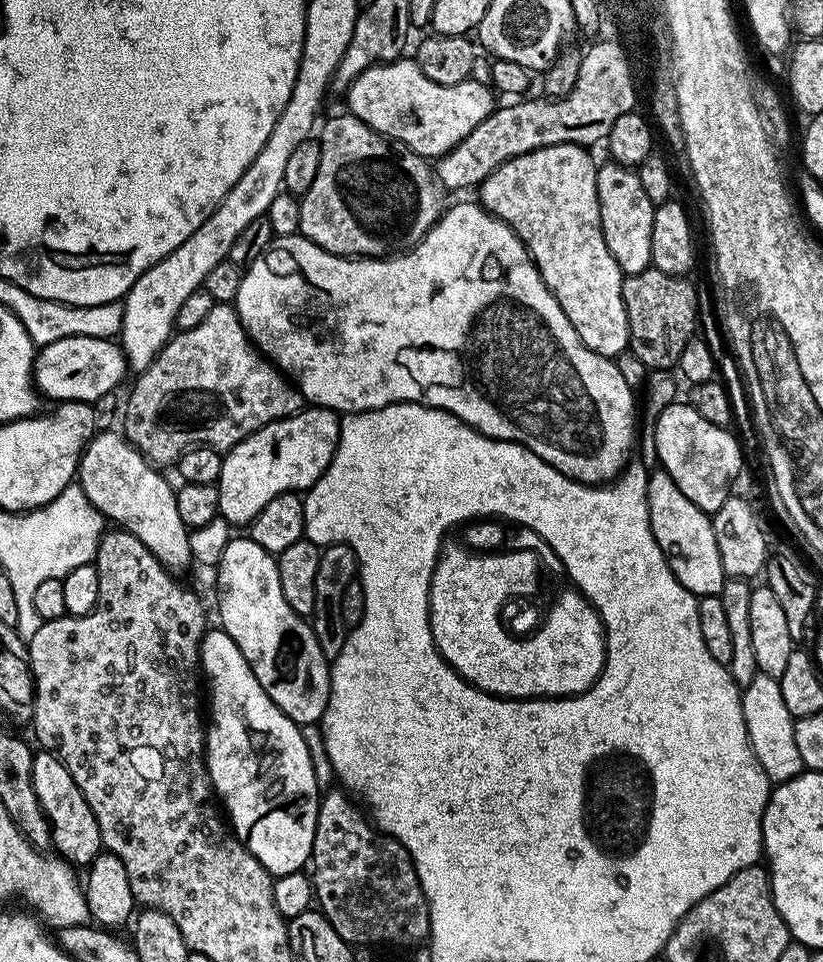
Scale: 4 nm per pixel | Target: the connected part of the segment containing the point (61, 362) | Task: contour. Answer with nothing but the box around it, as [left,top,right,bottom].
[32,336,129,402]

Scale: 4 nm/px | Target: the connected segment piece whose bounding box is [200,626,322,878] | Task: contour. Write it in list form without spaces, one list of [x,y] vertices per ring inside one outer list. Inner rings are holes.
[[[219,626],[209,627],[202,638],[200,672],[206,681],[207,703],[208,700],[212,703],[212,720],[210,716],[204,737],[204,764],[208,767],[208,781],[226,813],[231,831],[272,877],[301,871],[312,859],[322,795],[322,787],[316,781],[316,768],[312,765],[312,752],[300,733],[303,732],[301,725],[295,724],[272,701],[270,694],[262,690],[258,678],[254,678],[250,670],[250,662],[242,658],[242,650],[238,650],[234,638]]]

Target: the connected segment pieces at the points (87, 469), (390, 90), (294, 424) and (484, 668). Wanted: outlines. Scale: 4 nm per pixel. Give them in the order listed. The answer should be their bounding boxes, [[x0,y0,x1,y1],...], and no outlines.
[[77,431,192,574],[346,58,493,158],[218,406,341,525],[428,538,604,700]]

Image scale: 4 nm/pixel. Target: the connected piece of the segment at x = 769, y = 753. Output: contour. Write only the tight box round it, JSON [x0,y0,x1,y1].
[740,671,805,781]

